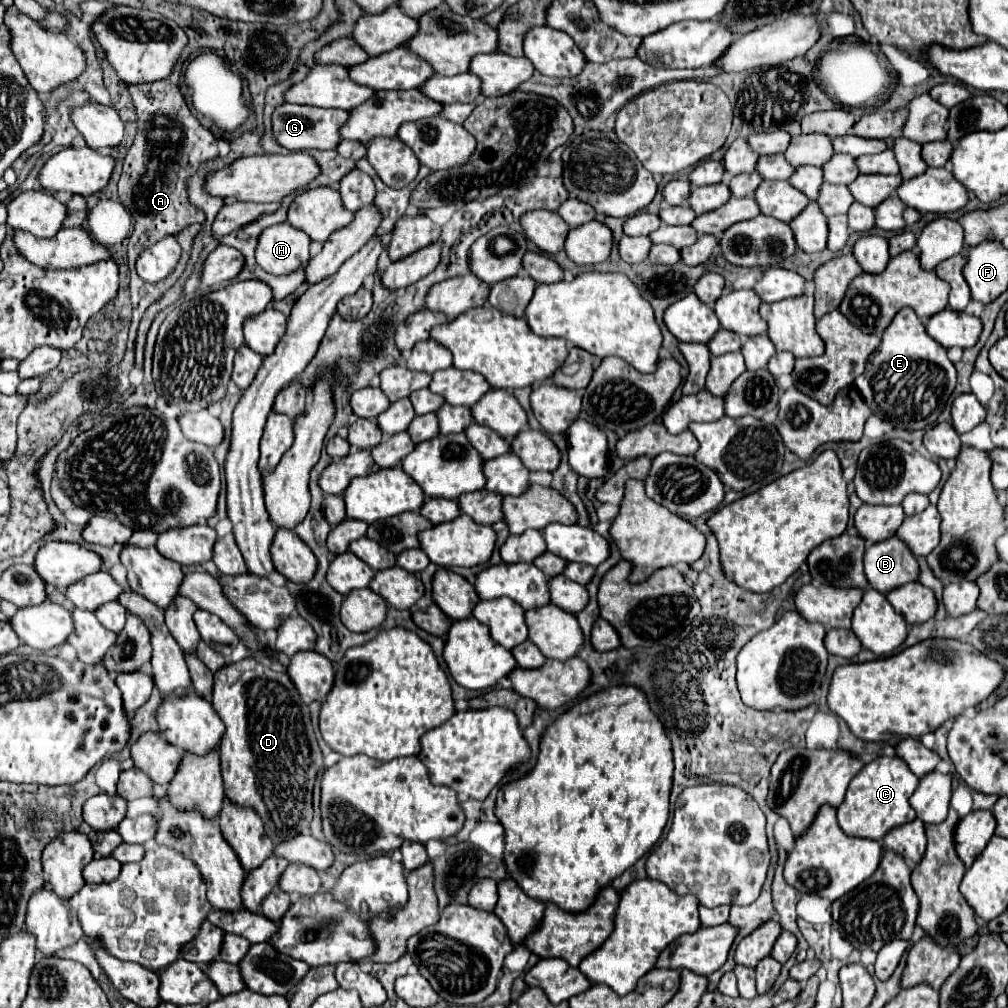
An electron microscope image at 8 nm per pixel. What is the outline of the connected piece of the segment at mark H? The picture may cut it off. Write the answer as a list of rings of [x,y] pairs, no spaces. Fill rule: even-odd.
[[[287,222],[265,228],[257,240],[257,264],[271,274],[289,274],[309,260],[309,236]]]

